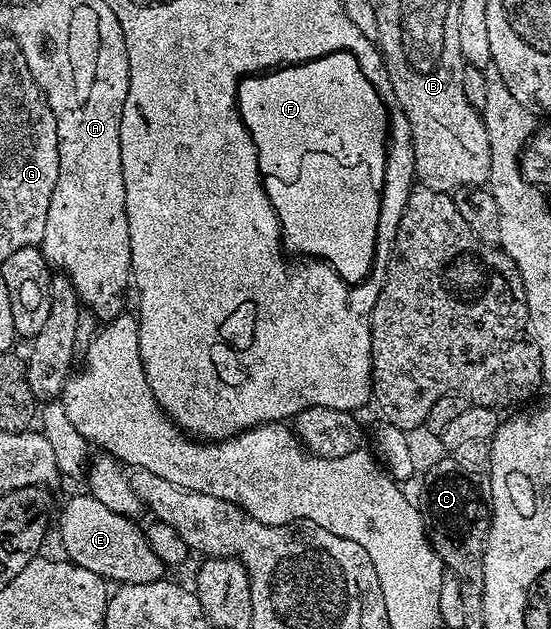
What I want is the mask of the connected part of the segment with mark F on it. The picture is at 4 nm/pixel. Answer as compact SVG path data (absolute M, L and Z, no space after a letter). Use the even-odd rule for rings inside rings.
M325 53L319 59L305 61L301 65L286 65L252 77L245 77L237 88L237 109L241 113L247 131L253 137L253 142L257 148L257 158L263 166L261 182L265 188L265 193L275 207L277 218L281 224L281 236L287 242L288 248L290 250L292 250L291 248L298 249L301 252L298 254L304 255L306 258L325 262L340 275L342 282L349 285L358 285L359 282L365 280L369 276L369 270L373 268L373 256L377 246L379 203L381 202L381 188L385 174L385 146L389 136L389 114L379 99L375 87L371 87L371 83L367 83L367 75L363 75L355 55ZM284 173L289 176L289 181L281 181L281 176Z

